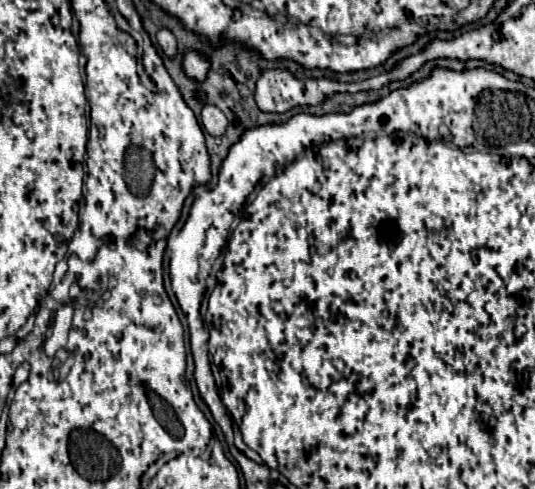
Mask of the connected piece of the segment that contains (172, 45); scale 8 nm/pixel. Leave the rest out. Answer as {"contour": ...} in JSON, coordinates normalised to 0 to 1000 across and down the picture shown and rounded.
{"contour":[[[308,57],[297,61],[293,86],[297,86],[301,102],[305,102],[316,119],[327,119],[327,110],[331,110],[331,86],[327,86],[327,74],[323,74],[316,61],[308,61]]]}

